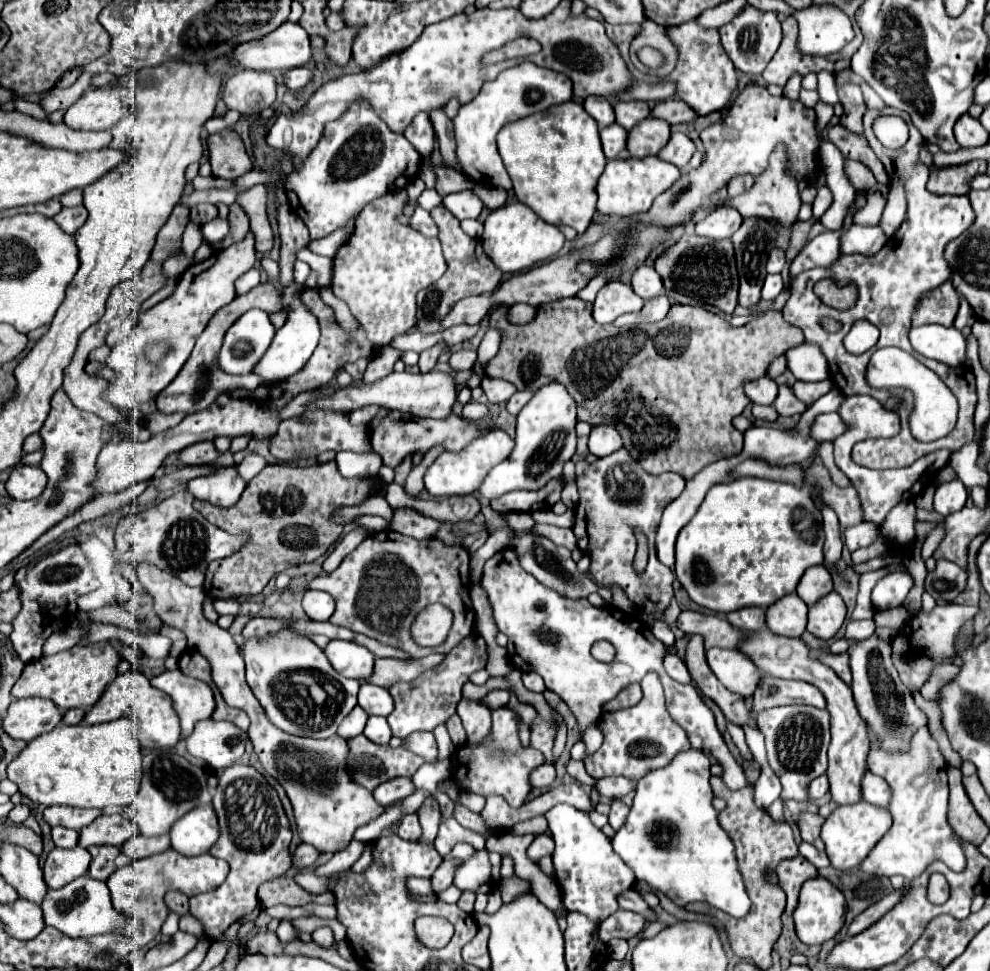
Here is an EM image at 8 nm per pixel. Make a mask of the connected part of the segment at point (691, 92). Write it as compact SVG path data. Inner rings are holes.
M691 19L667 29L667 35L679 51L677 67L667 77L671 81L677 81L677 97L689 103L699 115L721 111L737 91L737 75L731 59L727 59L721 47L717 29L703 29L695 19Z

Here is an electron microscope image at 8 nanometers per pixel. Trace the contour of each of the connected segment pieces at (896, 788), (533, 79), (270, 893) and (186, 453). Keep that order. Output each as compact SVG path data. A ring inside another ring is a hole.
M921 727L913 735L907 751L889 753L877 741L873 741L867 757L867 767L871 773L883 777L891 787L893 795L887 809L893 815L893 825L887 831L885 839L877 843L877 847L869 853L869 859L865 859L859 869L885 877L903 875L907 881L911 881L919 877L929 863L941 859L951 871L963 871L967 863L965 853L947 823L947 765L937 741L929 733L929 727Z
M523 61L515 67L509 67L499 73L495 81L487 81L479 95L459 109L459 115L453 119L455 123L455 141L457 141L457 159L461 163L461 171L469 175L471 179L477 179L473 183L485 185L485 187L503 187L511 189L511 179L503 167L503 161L497 153L495 135L499 129L509 123L523 119L527 115L539 113L549 109L551 105L559 105L571 99L571 79L545 67L537 67L535 63Z
M289 875L275 877L267 883L263 883L257 891L257 897L261 905L273 907L273 905L301 905L301 903L321 903L321 905L331 905L333 903L333 893L325 895L309 895L307 891L301 891Z
M211 441L195 443L195 445L189 445L189 447L179 451L179 463L183 467L189 467L189 465L207 465L209 461L213 461L217 457L219 457L219 453L217 453L217 449L215 449L215 445Z

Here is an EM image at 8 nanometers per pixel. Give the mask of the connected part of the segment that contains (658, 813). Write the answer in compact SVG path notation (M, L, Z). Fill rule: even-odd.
M689 749L681 751L667 767L651 771L637 785L637 795L631 805L631 813L625 825L613 837L615 853L635 871L635 877L645 879L651 887L663 891L677 905L687 905L693 901L705 901L733 917L745 917L749 913L751 901L745 891L741 873L737 871L735 847L727 833L717 823L717 811L713 809L713 791L709 785L709 759L703 751Z

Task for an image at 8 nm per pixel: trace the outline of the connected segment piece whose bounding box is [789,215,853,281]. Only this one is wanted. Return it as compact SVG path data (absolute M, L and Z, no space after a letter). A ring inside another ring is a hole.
M847 215L841 229L820 234L807 245L803 245L803 249L797 253L797 257L793 259L793 263L789 267L789 281L793 279L793 275L799 275L801 271L833 265L837 261L837 257L841 255L839 246L841 231L850 227L852 223L853 216Z

